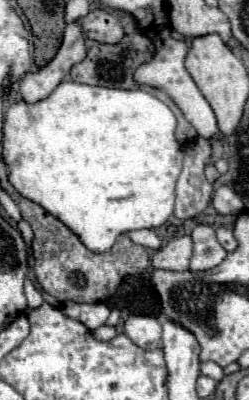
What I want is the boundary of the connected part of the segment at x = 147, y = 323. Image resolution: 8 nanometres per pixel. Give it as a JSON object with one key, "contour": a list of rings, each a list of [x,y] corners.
{"contour":[[[131,315],[125,321],[125,335],[145,351],[161,347],[161,323],[149,315]]]}

